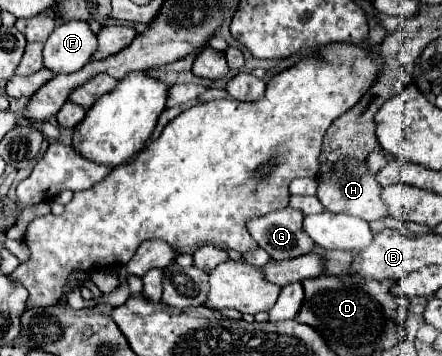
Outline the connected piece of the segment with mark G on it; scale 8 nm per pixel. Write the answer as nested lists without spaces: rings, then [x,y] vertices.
[[[286,207],[246,223],[252,239],[262,247],[270,259],[284,261],[306,255],[314,249],[314,241],[302,229],[302,211]]]

